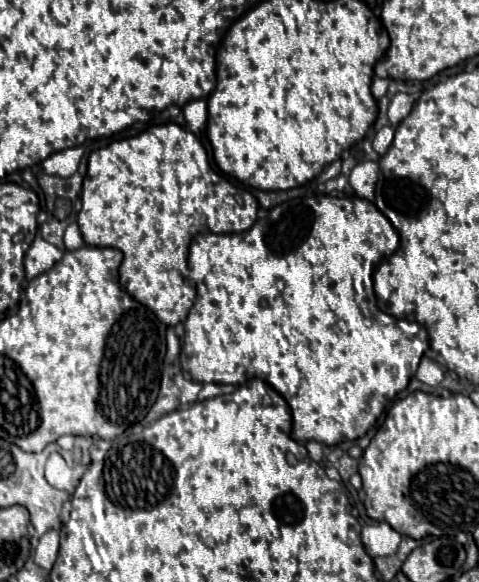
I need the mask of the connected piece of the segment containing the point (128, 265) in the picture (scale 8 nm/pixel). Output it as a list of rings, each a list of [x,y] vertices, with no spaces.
[[[162,124],[146,130],[140,136],[112,142],[88,158],[88,174],[82,186],[82,210],[78,226],[84,242],[90,246],[110,246],[124,254],[120,264],[120,284],[138,302],[146,304],[158,320],[168,326],[184,322],[194,304],[196,290],[188,278],[188,248],[190,238],[200,230],[218,234],[246,232],[256,222],[258,200],[244,188],[230,184],[210,164],[202,142],[178,124]]]

